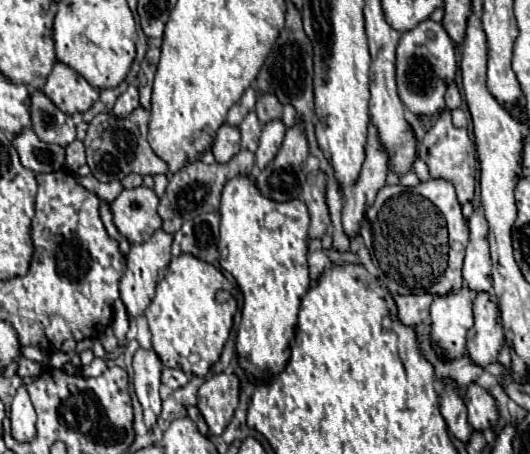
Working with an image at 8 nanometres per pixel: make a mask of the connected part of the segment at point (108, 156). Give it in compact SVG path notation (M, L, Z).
M143 106L135 108L125 118L119 118L113 112L97 114L89 122L87 138L101 138L101 146L95 150L93 140L85 140L87 142L87 164L91 168L91 174L101 182L123 180L131 172L137 172L141 176L167 174L167 164L151 150L147 142L147 124L149 124L149 110L145 110Z

